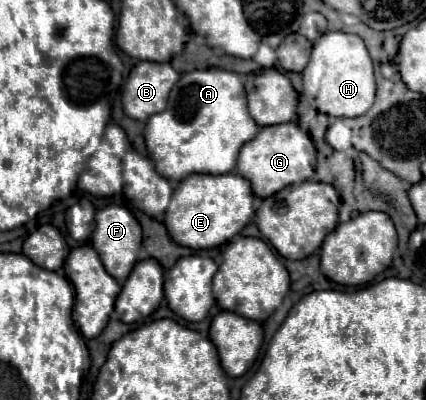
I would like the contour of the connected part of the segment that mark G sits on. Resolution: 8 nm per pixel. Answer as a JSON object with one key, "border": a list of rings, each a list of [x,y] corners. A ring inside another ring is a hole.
{"border":[[[295,122],[275,124],[273,128],[261,128],[261,132],[253,140],[243,144],[237,158],[237,174],[245,176],[245,180],[251,182],[255,196],[273,196],[273,192],[279,192],[289,184],[311,180],[315,174],[315,154],[317,150],[311,138]]]}

